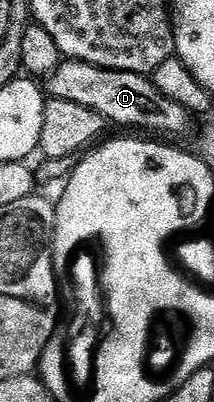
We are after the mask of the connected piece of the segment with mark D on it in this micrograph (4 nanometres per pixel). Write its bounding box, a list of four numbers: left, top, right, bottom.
[44,60,192,137]

